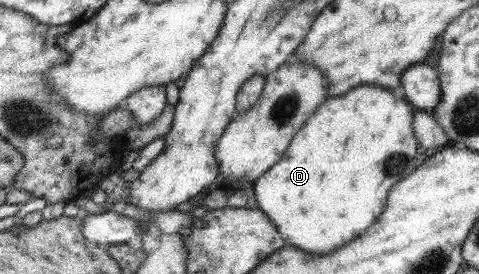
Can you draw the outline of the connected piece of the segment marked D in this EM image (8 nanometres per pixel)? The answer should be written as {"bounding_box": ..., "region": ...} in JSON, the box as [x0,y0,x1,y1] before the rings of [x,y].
{"bounding_box":[253,85,417,255],"region":[[[359,85],[343,96],[327,98],[318,107],[315,114],[307,119],[306,126],[301,127],[297,134],[294,135],[294,138],[290,140],[289,146],[283,152],[282,159],[253,182],[254,199],[257,201],[258,208],[262,209],[270,217],[275,228],[282,233],[285,244],[293,245],[301,251],[310,252],[310,254],[328,255],[341,249],[343,245],[347,245],[349,240],[357,238],[357,236],[363,234],[366,228],[373,226],[377,222],[378,216],[386,208],[386,200],[390,188],[415,170],[413,158],[417,156],[417,144],[415,144],[416,138],[413,138],[414,132],[411,132],[411,116],[414,116],[414,114],[404,98],[397,98],[391,93],[391,90],[377,85]]]}

